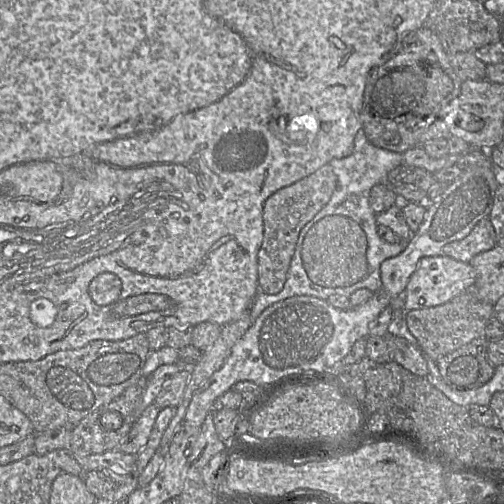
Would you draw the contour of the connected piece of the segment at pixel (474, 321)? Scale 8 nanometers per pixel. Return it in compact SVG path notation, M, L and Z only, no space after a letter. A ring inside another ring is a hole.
M474 282L466 291L447 303L408 311L406 322L421 351L436 361L472 340L483 337L486 324L492 316L494 316L494 305L479 298Z

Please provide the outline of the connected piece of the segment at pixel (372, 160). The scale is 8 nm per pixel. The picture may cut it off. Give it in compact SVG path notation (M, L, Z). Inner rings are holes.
M360 128L352 154L328 164L337 176L337 188L329 202L301 230L283 289L276 294L258 291L250 307L252 324L267 307L293 296L313 296L327 301L334 294L350 297L360 288L379 291L381 263L399 255L407 246L407 240L390 244L378 235L376 214L369 204L372 187L386 182L387 174L403 164L403 153L376 147Z

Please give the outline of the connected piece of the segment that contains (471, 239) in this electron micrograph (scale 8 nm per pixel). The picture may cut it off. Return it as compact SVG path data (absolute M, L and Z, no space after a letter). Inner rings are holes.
M489 218L481 219L463 239L443 246L442 254L457 261L470 263L479 253L497 245L496 234Z

